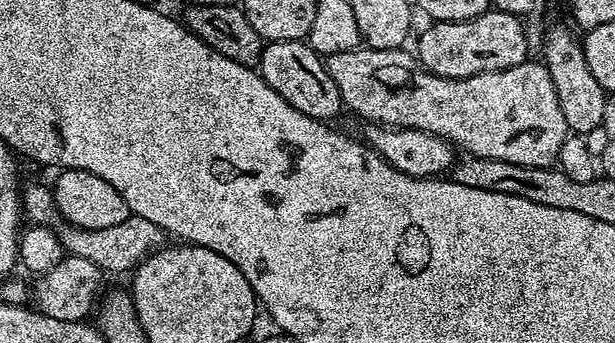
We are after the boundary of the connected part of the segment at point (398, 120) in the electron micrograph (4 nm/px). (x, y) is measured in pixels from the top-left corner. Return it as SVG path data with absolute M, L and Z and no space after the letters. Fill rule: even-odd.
M359 46L354 51L347 51L341 55L329 55L326 59L328 72L330 77L334 77L334 81L340 90L340 97L345 108L348 107L356 115L361 115L365 121L371 121L373 124L381 124L388 128L408 128L410 130L422 130L428 135L437 135L442 137L453 148L460 147L469 156L477 159L501 159L502 161L510 161L514 165L526 165L527 167L550 167L559 160L562 143L566 141L566 137L570 134L567 127L566 119L562 115L562 108L559 105L558 94L555 93L554 81L551 80L543 62L526 61L522 65L514 65L510 69L502 69L501 71L491 71L490 73L478 73L474 77L466 77L465 79L447 79L446 77L438 77L434 73L430 73L420 64L420 60L415 54L408 49L374 49L373 47Z

